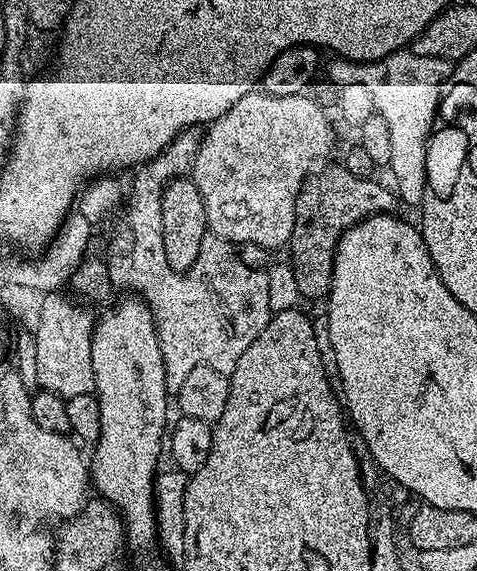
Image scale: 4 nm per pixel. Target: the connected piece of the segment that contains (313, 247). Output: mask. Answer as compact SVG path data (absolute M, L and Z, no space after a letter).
M344 166L324 168L310 175L297 196L295 226L287 245L295 282L306 301L324 301L328 297L333 277L333 259L341 235L368 216L393 214L399 208L399 200L392 187L384 188L376 184L373 178L355 178L355 174L351 174L351 170Z

